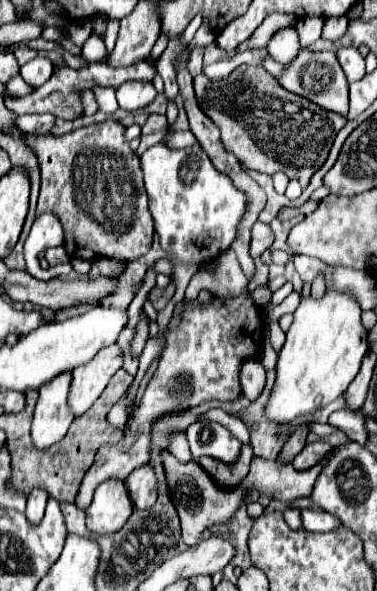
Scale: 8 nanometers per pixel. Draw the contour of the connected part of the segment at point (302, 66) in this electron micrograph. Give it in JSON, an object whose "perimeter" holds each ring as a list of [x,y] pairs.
{"perimeter":[[[306,48],[300,50],[298,56],[292,60],[290,68],[282,76],[278,76],[278,82],[286,90],[300,94],[330,112],[348,116],[348,82],[334,52],[310,52]]]}

